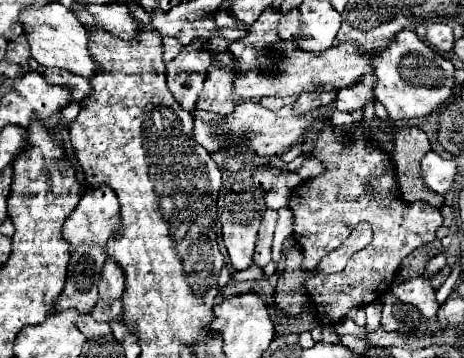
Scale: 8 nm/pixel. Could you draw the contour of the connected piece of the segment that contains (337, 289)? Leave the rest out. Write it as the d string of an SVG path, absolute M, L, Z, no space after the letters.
M327 126L319 132L313 156L323 162L327 174L301 182L291 192L289 200L289 208L295 218L295 240L305 256L303 268L313 270L319 258L339 248L359 222L367 220L373 228L371 244L355 252L343 272L329 276L317 274L305 282L305 288L317 306L317 314L319 318L323 318L321 322L335 324L345 316L349 308L367 306L375 302L383 292L391 290L401 260L415 248L435 238L437 228L443 224L443 216L439 208L427 202L413 202L407 206L399 198L393 160L381 148L367 144L363 138L351 146L343 146L335 138L333 128Z

